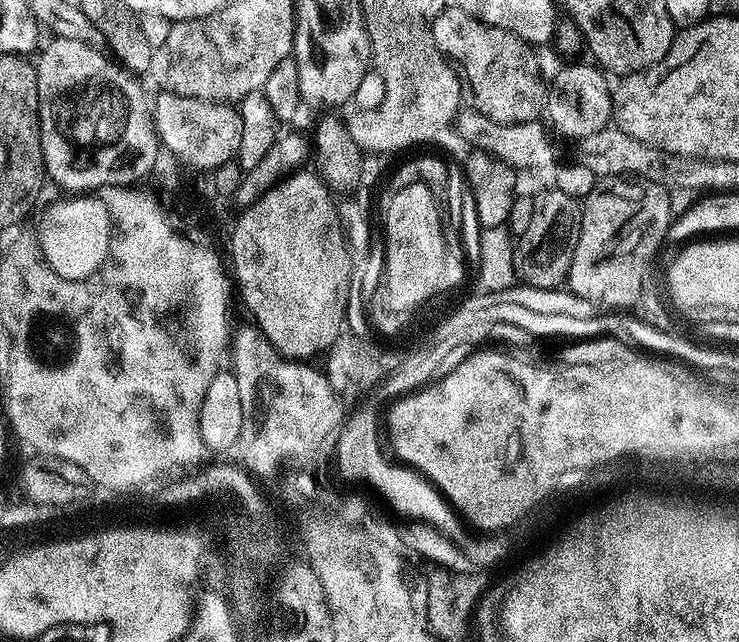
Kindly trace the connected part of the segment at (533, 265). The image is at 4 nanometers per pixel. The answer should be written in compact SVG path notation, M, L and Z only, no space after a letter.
M555 186L549 187L549 192L544 192L534 200L534 218L530 218L530 226L526 234L518 237L514 244L513 266L515 279L521 285L530 288L558 288L568 279L570 262L574 258L574 246L578 246L578 234L582 226L584 213L581 201L570 198L570 194L562 194Z

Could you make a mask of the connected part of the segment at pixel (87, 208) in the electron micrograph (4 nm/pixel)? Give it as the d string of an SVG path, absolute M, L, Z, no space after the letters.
M70 196L50 205L40 218L38 247L46 265L70 282L92 278L107 260L113 223L104 200L98 196Z

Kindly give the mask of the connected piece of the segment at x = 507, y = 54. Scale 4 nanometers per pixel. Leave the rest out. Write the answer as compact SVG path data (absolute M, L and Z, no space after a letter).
M445 6L430 23L434 42L455 70L463 103L471 111L503 124L526 122L541 115L546 104L546 81L539 74L533 45L455 6Z

